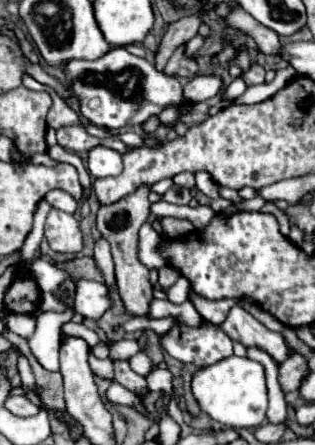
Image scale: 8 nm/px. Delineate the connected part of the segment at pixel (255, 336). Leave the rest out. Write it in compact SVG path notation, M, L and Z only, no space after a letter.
M234 305L230 309L230 315L220 325L228 337L234 341L240 341L244 347L260 347L272 355L276 361L284 361L288 357L288 349L284 343L282 333L274 333L266 329L260 321L256 321L246 309L240 305Z

